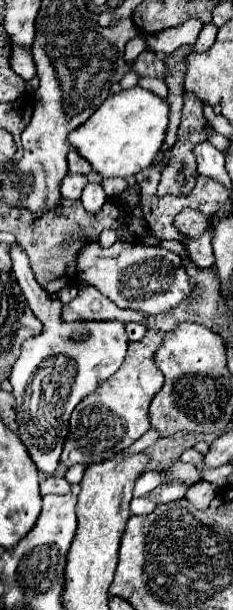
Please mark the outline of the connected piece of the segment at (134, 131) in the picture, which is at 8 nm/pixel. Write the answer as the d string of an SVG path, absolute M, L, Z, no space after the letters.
M139 85L109 95L103 105L69 135L73 149L87 157L101 177L133 177L147 169L161 151L169 125L169 105L163 97Z

